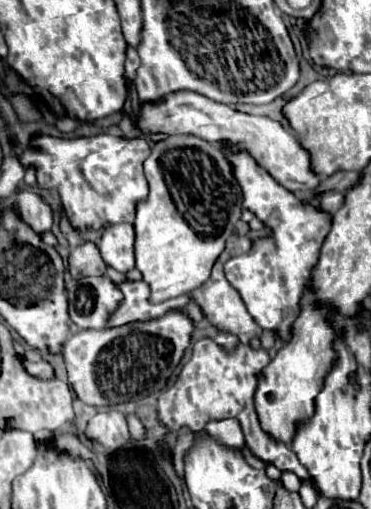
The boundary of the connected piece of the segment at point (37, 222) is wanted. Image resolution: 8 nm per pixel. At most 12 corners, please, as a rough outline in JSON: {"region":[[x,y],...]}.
{"region":[[35,191],[17,193],[17,211],[37,233],[53,225],[53,209]]}

